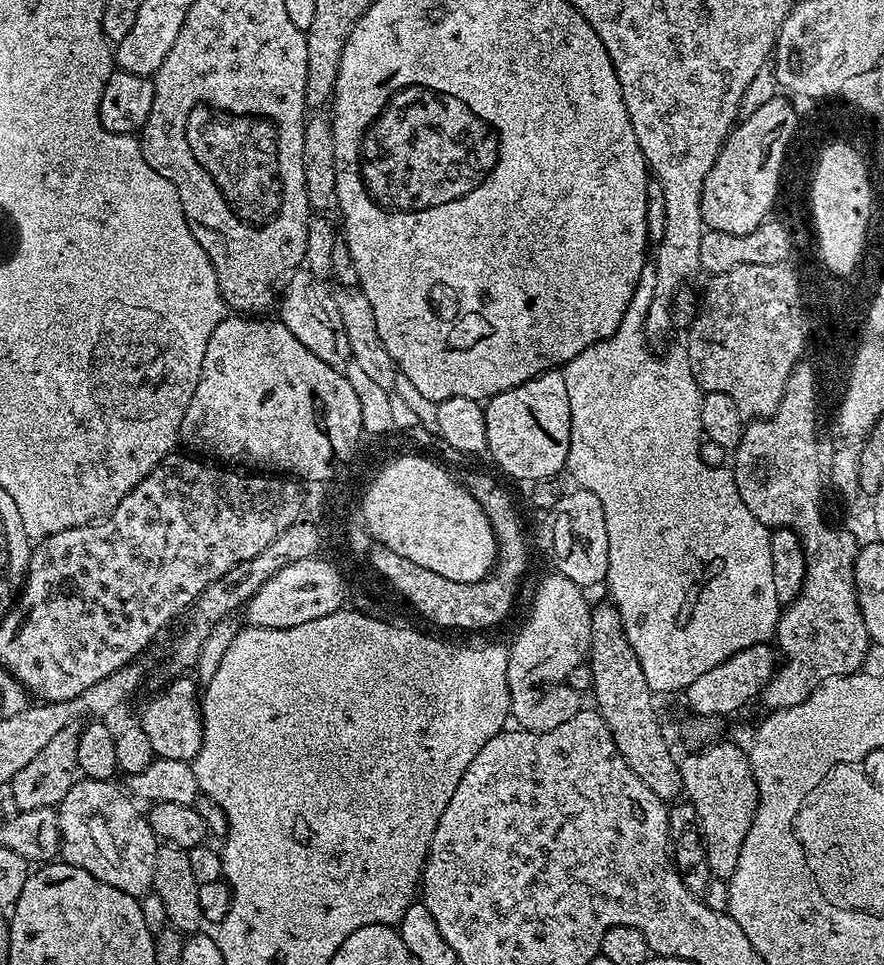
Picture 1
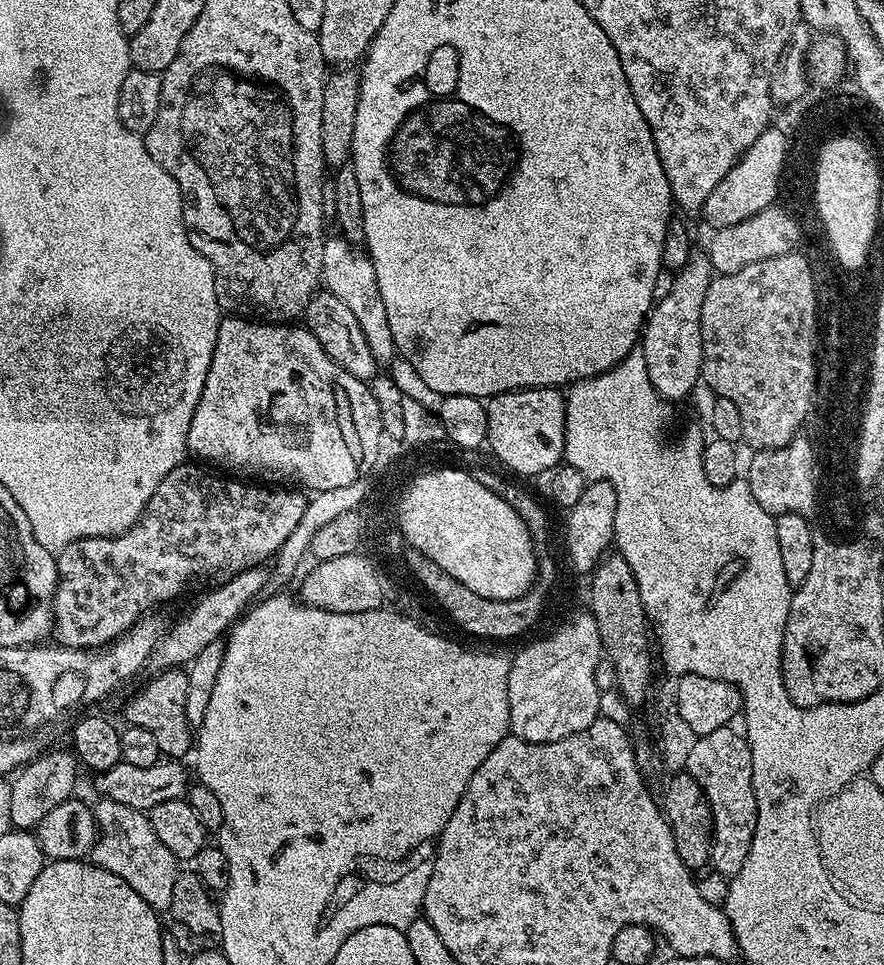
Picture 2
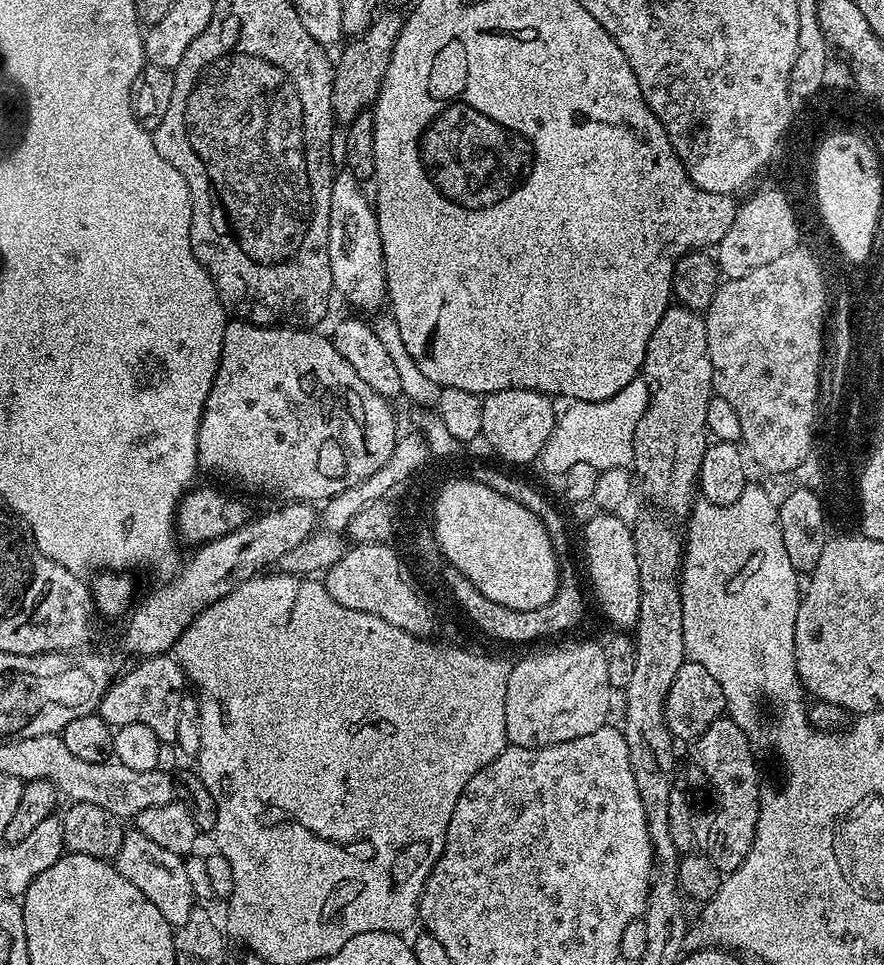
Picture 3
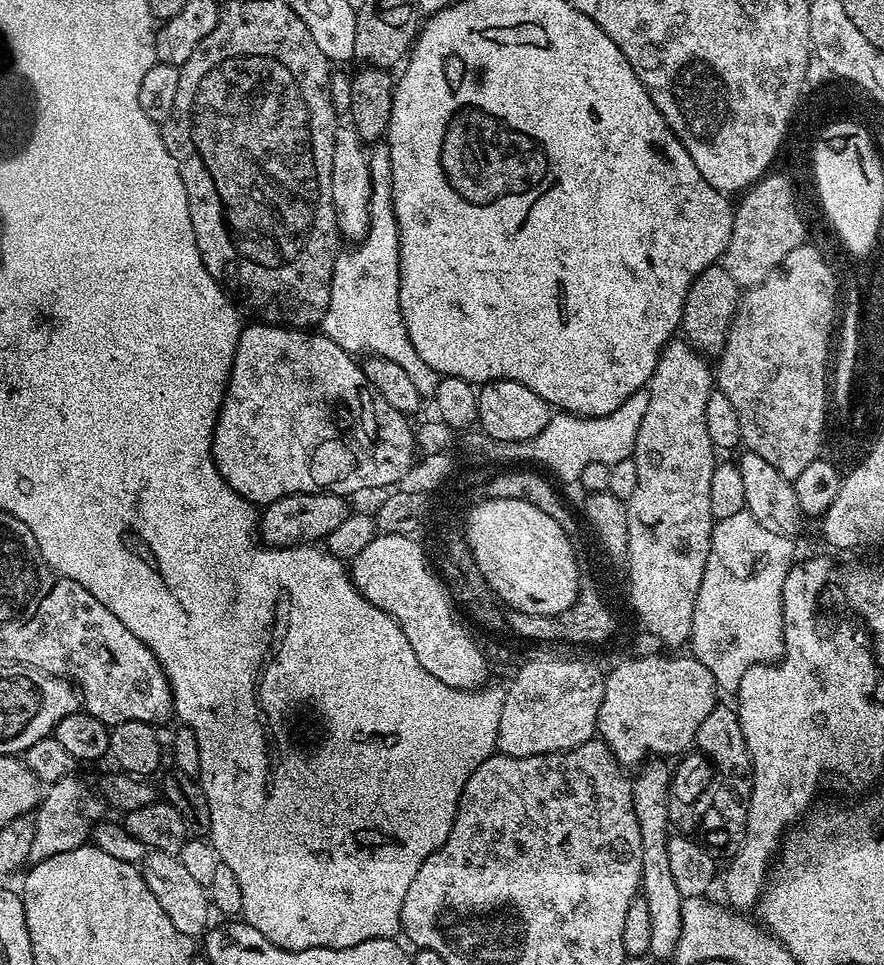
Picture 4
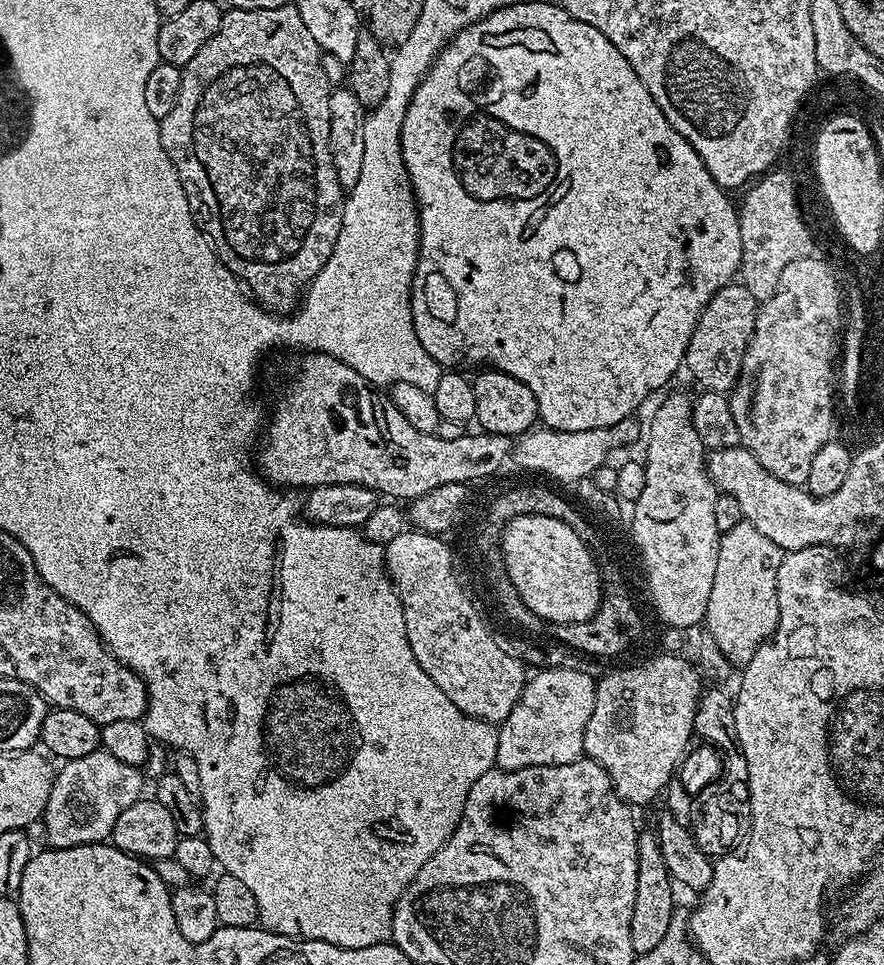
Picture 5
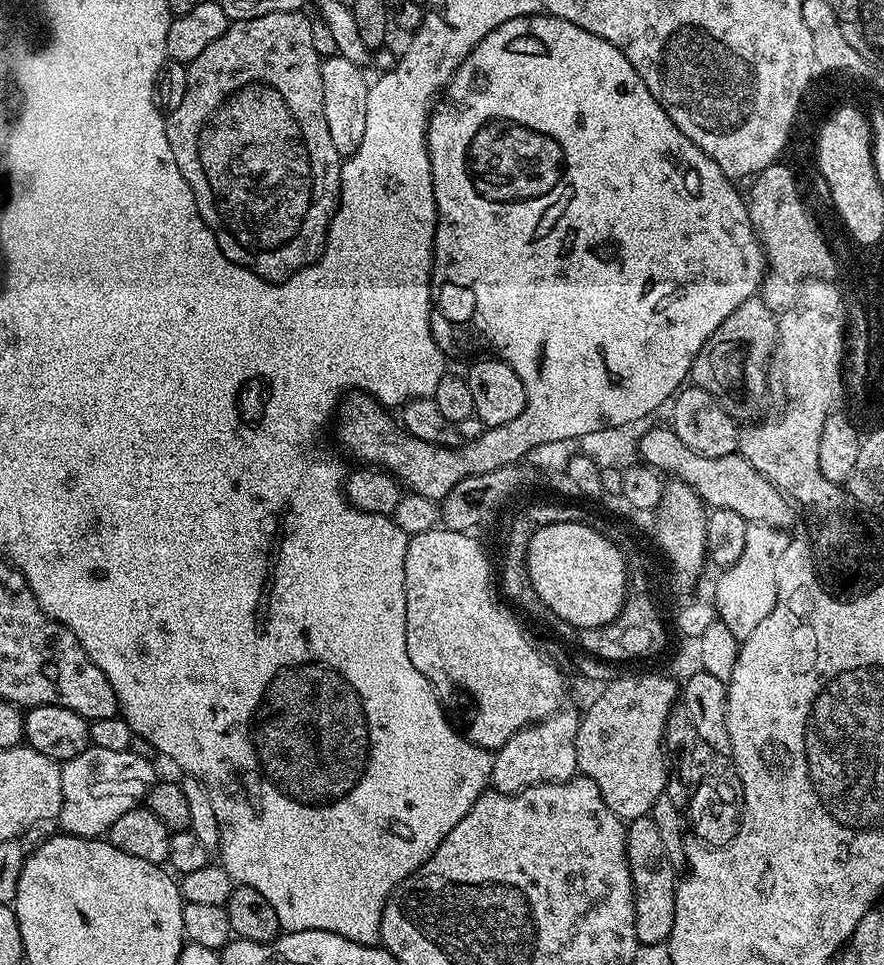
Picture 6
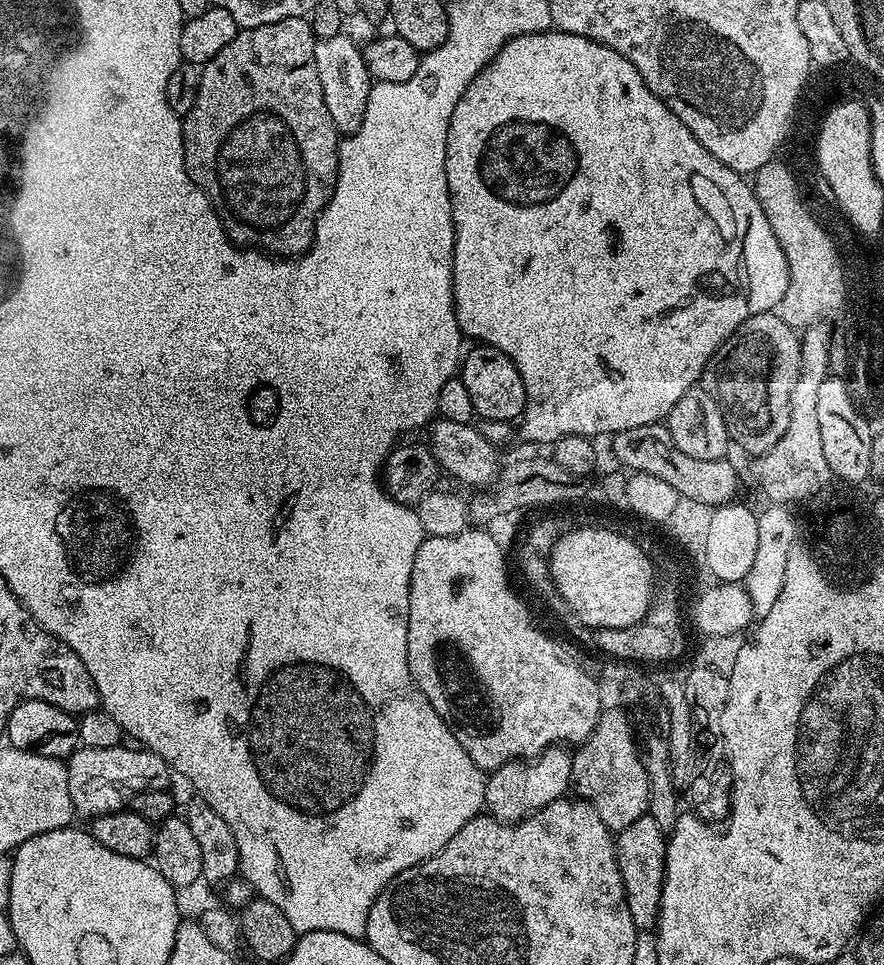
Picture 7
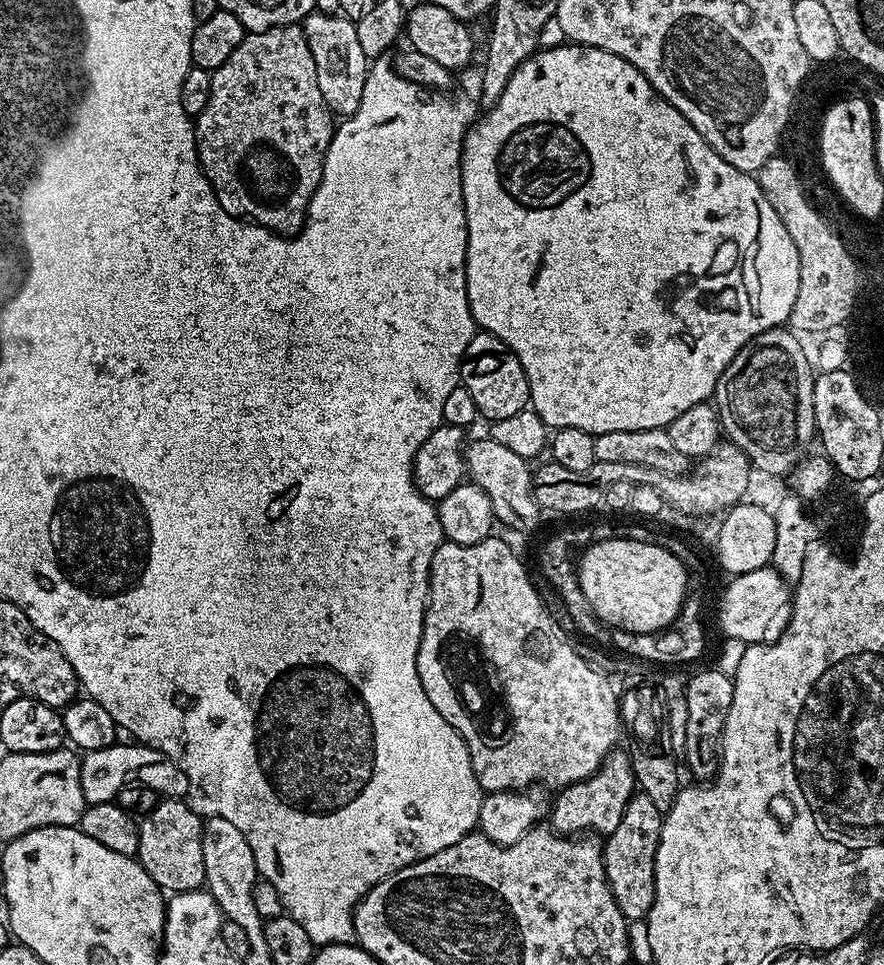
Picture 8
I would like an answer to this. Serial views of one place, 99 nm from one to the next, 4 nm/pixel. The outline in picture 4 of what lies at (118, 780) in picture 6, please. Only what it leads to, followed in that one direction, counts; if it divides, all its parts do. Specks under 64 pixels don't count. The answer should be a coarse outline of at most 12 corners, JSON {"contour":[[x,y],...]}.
{"contour":[[69,774],[35,809],[29,861],[89,843],[101,793]]}

